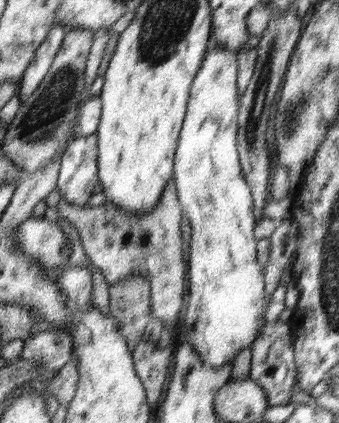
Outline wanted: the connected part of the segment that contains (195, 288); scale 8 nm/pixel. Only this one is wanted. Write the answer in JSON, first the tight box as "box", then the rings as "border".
{"box":[173,38,285,368],"border":[[[210,38],[208,40],[206,55],[202,59],[202,65],[196,73],[196,77],[192,81],[192,86],[189,94],[189,101],[187,104],[185,119],[179,135],[179,140],[175,150],[175,157],[173,160],[173,176],[175,187],[177,188],[177,199],[182,207],[183,216],[188,218],[191,226],[191,241],[190,244],[190,259],[188,260],[188,305],[186,306],[186,316],[184,316],[184,330],[186,334],[182,339],[187,340],[193,349],[197,352],[199,358],[206,365],[213,366],[213,368],[219,368],[224,366],[227,362],[232,362],[238,356],[238,353],[243,348],[251,348],[253,342],[261,330],[263,324],[272,324],[279,320],[279,316],[285,307],[285,286],[278,285],[273,293],[272,299],[268,302],[265,299],[265,279],[263,270],[257,261],[257,240],[254,238],[254,225],[256,224],[256,217],[253,210],[253,198],[251,195],[250,186],[246,184],[244,175],[241,169],[239,161],[239,154],[237,151],[237,116],[239,113],[239,96],[237,87],[237,72],[238,72],[238,50],[230,51],[225,46],[219,46],[219,44]]]}

